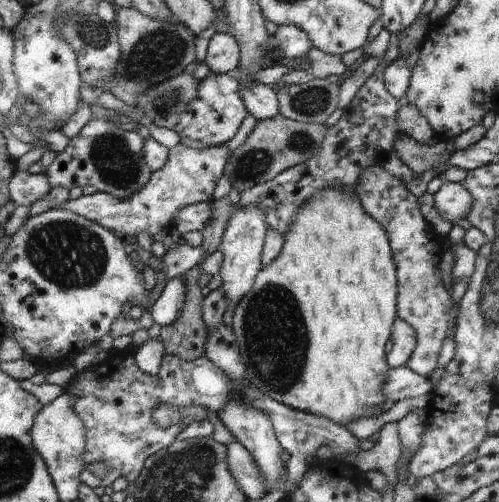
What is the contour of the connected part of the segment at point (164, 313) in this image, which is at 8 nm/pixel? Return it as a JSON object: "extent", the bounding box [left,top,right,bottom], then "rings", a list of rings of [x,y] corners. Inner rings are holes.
{"extent":[151,277,188,326],"rings":[[[179,277],[166,283],[166,287],[161,291],[160,297],[151,312],[155,322],[162,326],[169,326],[169,324],[177,322],[185,308],[187,293],[188,286]]]}

